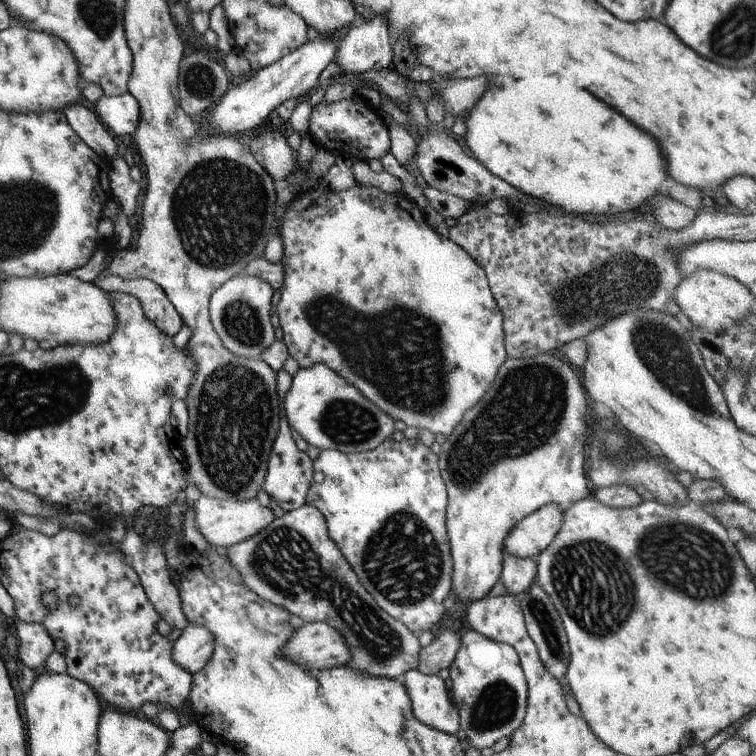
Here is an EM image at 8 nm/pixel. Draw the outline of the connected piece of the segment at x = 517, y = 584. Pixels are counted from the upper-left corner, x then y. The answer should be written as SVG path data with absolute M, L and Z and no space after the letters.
M505 553L501 564L500 580L506 589L505 594L518 595L534 582L536 564L531 558Z

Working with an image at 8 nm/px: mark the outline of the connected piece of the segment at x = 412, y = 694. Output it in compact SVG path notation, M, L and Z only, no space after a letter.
M411 669L404 672L402 685L409 697L413 716L419 722L450 735L456 734L460 728L460 714L453 704L449 690L438 675L426 675L417 669Z

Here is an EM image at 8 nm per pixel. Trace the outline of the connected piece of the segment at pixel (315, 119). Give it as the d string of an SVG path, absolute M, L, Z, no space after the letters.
M357 96L332 103L322 101L317 104L308 116L307 132L318 146L332 152L335 158L345 159L347 156L351 160L369 161L370 158L381 160L390 152L389 131L377 114L377 109Z

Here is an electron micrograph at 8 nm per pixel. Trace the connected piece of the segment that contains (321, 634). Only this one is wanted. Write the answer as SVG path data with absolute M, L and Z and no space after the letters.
M321 621L303 623L285 643L283 656L307 669L342 667L350 661L350 650L331 625Z

